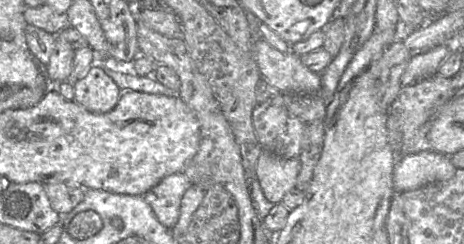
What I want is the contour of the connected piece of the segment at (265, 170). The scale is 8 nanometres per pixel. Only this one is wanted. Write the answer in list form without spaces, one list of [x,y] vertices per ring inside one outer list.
[[[263,150],[255,168],[255,178],[258,180],[265,198],[276,205],[281,203],[288,191],[295,188],[300,169],[299,158],[286,159]]]

